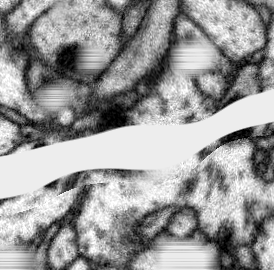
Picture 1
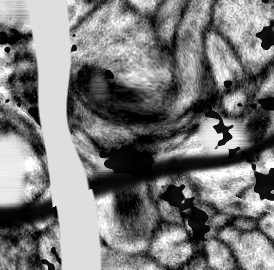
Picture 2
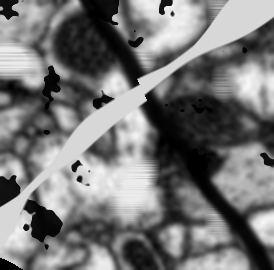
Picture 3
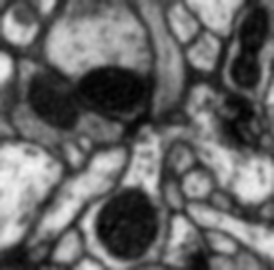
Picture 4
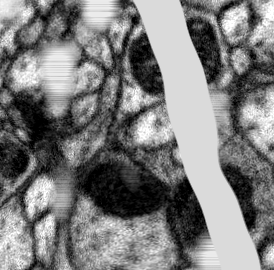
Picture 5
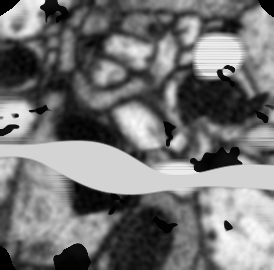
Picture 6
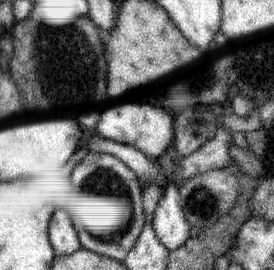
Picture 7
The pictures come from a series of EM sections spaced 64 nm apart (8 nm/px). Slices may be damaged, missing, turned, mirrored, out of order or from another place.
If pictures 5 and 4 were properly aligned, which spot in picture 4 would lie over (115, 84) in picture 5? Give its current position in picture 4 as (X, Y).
(166, 178)

